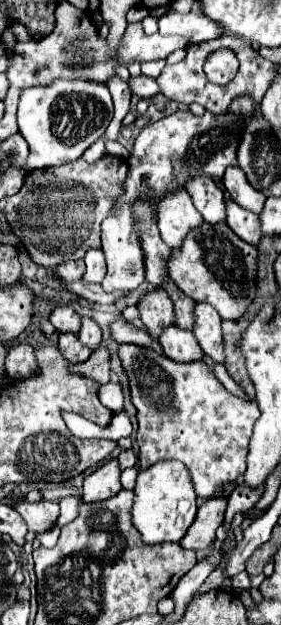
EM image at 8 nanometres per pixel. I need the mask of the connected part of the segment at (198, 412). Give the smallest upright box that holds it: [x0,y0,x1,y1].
[118,345,260,499]

